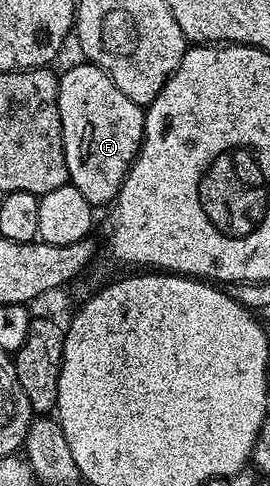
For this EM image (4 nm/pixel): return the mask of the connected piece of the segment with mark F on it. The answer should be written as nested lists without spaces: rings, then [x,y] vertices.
[[[81,64],[71,70],[61,71],[58,79],[58,107],[62,117],[62,139],[64,156],[68,164],[69,185],[75,186],[95,208],[109,207],[120,192],[130,171],[130,165],[142,146],[142,133],[146,115],[143,107],[134,103],[116,86],[99,66]]]

